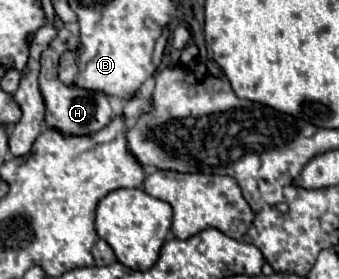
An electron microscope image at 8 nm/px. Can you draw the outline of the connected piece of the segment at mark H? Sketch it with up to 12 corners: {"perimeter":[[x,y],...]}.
{"perimeter":[[61,28],[41,54],[45,124],[91,136],[111,122],[109,98],[65,86],[57,62],[77,36]]}

